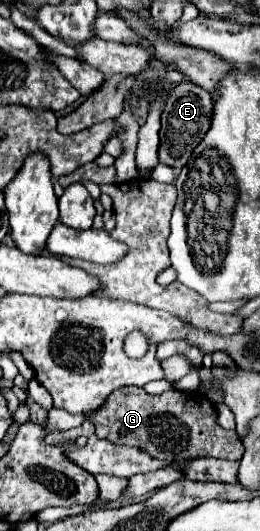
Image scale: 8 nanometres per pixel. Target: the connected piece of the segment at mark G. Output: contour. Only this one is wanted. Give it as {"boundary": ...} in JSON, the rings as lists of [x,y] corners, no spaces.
{"boundary":[[[122,386],[106,398],[102,408],[90,412],[96,434],[114,444],[126,444],[148,452],[150,456],[166,462],[184,462],[190,458],[224,458],[240,460],[244,446],[234,430],[224,430],[216,422],[216,406],[202,392],[168,390],[150,396],[144,388]]]}

